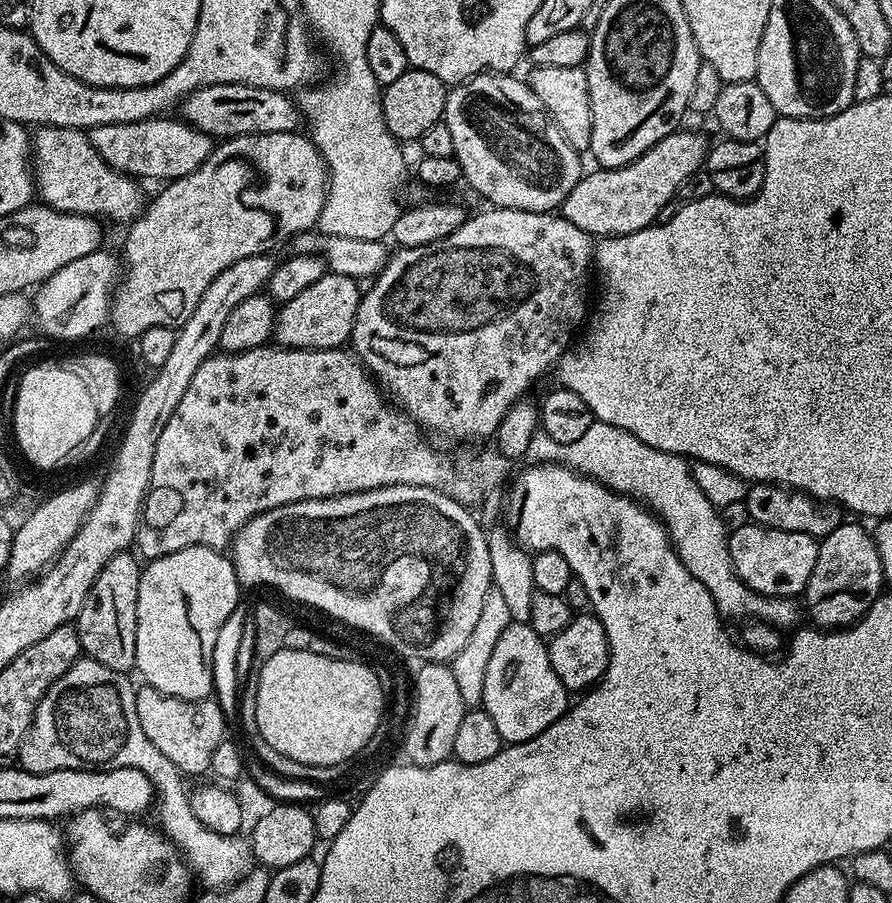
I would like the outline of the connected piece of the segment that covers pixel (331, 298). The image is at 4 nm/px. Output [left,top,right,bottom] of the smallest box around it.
[274,271,362,348]

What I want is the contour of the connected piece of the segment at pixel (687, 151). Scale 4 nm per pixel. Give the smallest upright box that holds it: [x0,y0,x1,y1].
[559,130,710,238]

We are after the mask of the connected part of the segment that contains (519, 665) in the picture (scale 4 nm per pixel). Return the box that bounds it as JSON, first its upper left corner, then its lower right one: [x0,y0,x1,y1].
[482,622,570,745]

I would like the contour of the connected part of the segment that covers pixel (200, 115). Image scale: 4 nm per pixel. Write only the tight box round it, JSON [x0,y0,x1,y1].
[178,84,302,138]

